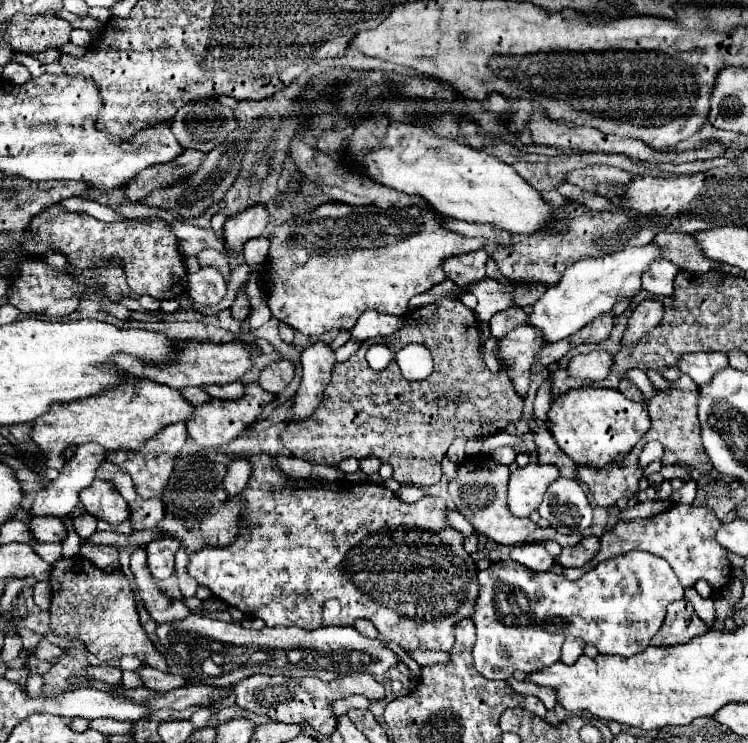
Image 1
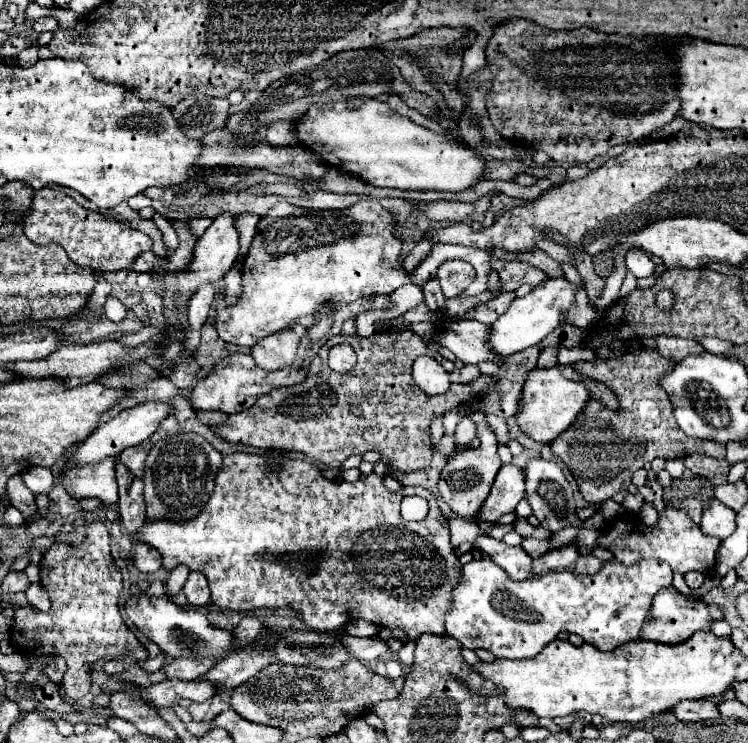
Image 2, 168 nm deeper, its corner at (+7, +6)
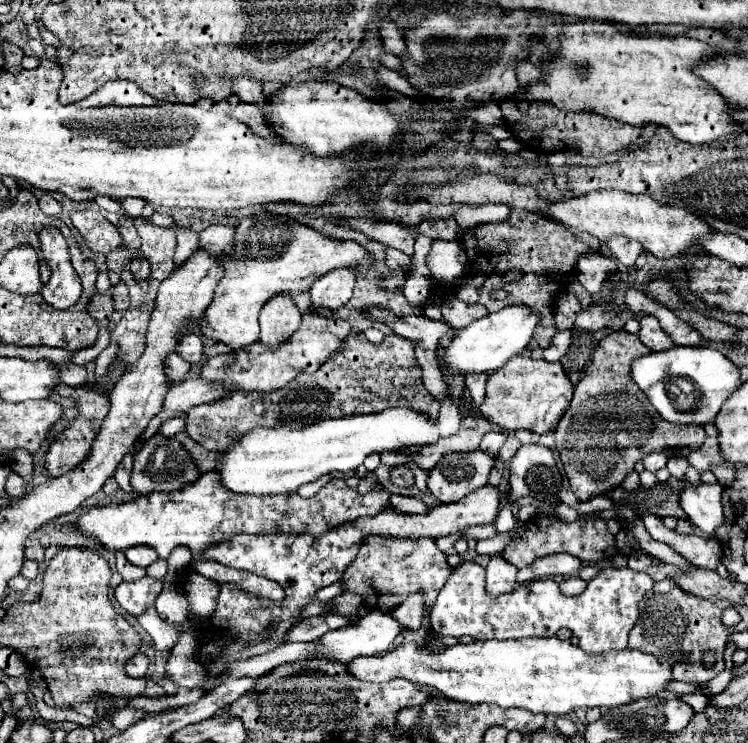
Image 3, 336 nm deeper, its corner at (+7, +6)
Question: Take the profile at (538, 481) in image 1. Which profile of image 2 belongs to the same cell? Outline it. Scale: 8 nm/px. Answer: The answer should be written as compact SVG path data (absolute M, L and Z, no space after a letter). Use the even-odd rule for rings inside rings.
M513 464L501 466L501 470L495 478L495 484L491 488L491 494L481 508L479 520L493 522L503 514L513 512L515 506L519 504L519 500L523 500L523 496L525 496L523 470Z

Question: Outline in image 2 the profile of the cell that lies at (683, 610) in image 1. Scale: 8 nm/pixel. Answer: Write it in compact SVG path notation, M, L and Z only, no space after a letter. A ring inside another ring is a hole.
M667 586L667 588L659 590L657 596L653 598L651 612L641 628L641 638L651 640L651 642L661 642L661 644L679 644L679 642L687 640L691 634L695 634L697 630L709 630L711 622L719 620L719 618L721 618L721 610L717 606L687 600L673 586Z

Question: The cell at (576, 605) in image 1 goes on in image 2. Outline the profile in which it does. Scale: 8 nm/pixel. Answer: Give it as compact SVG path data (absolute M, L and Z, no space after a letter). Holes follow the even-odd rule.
M489 558L471 560L469 564L463 566L461 580L459 580L457 588L453 590L453 608L451 608L451 614L449 614L447 620L445 620L445 630L447 630L449 636L453 636L455 640L459 640L459 642L463 644L463 648L473 650L473 652L477 652L477 650L487 650L487 652L495 654L497 658L513 658L513 660L515 660L515 658L521 658L521 660L523 660L523 658L533 658L533 656L537 656L561 630L579 634L587 644L593 644L593 646L597 646L599 650L611 652L611 650L615 650L615 648L619 648L619 646L623 646L623 644L627 644L627 642L633 642L633 640L639 636L639 630L641 630L641 626L643 626L643 622L645 622L649 610L651 610L651 600L653 600L653 596L655 596L661 588L665 588L665 586L671 586L671 568L669 568L669 564L663 564L661 560L655 560L655 558L639 560L639 562L635 562L633 566L625 566L623 562L619 562L617 558L613 558L611 562L603 562L603 568L601 568L597 574L593 574L593 576L575 574L573 570L561 570L561 572L547 572L547 574L543 574L543 576L533 576L533 578L527 578L527 580L521 580L521 582L511 580L511 576L507 576L507 572L503 572L503 568L499 568L499 566L497 566L493 560L489 560ZM501 634L505 634L505 648L501 648L501 644L497 644L497 642L501 642L501 640L499 640Z

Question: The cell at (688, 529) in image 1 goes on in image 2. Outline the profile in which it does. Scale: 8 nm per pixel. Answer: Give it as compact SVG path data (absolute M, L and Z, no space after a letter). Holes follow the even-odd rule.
M667 506L663 514L659 516L657 524L651 528L647 528L639 516L615 520L605 532L597 536L597 544L611 550L617 556L617 560L621 560L623 564L631 564L647 556L647 558L657 558L657 560L667 562L673 568L673 572L679 572L679 574L685 574L689 570L709 574L715 570L715 556L717 556L717 548L721 542L717 538L705 536L699 524L695 524L687 516L687 512Z

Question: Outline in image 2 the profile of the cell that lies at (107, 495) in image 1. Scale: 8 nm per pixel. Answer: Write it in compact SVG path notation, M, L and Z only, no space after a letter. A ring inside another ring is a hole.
M107 458L99 464L71 468L63 474L61 484L75 500L99 498L107 506L113 506L119 500L115 482L115 458Z

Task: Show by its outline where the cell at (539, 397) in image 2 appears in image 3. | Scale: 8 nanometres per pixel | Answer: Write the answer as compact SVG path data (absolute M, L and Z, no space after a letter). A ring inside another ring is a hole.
M513 356L503 368L491 372L485 382L485 400L471 404L471 412L485 420L491 420L507 430L531 430L537 434L549 434L555 430L561 416L569 408L573 396L573 384L563 372L559 362L533 360L527 356Z

